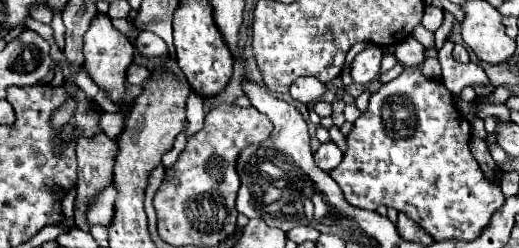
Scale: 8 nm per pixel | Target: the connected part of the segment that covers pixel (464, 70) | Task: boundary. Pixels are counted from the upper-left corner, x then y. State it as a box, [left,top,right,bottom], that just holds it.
[438,41,490,95]

